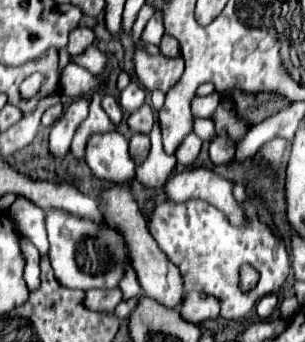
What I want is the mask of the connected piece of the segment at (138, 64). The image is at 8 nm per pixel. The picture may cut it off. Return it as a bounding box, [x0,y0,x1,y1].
[132,45,184,93]

